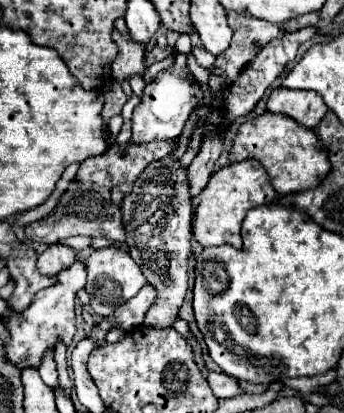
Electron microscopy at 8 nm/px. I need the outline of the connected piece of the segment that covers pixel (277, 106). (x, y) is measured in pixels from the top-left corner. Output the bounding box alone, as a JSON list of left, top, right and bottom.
[267,88,327,128]

